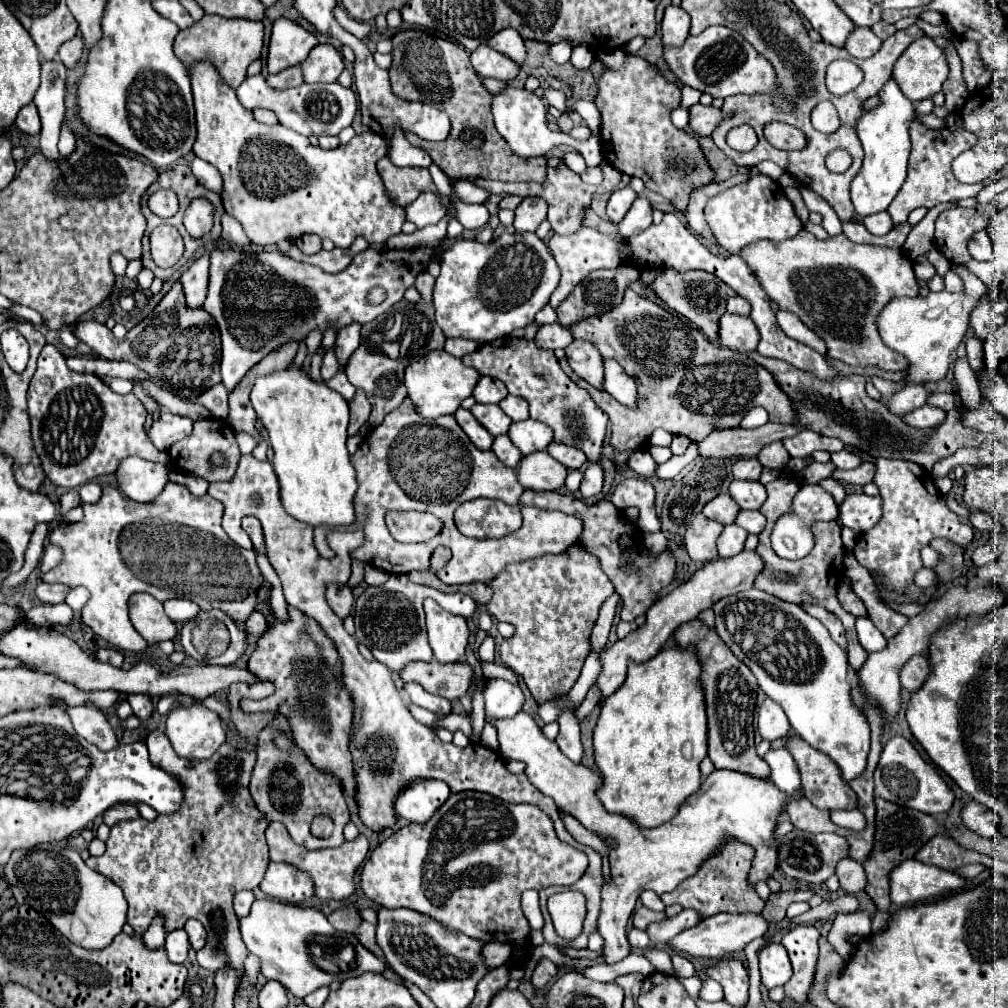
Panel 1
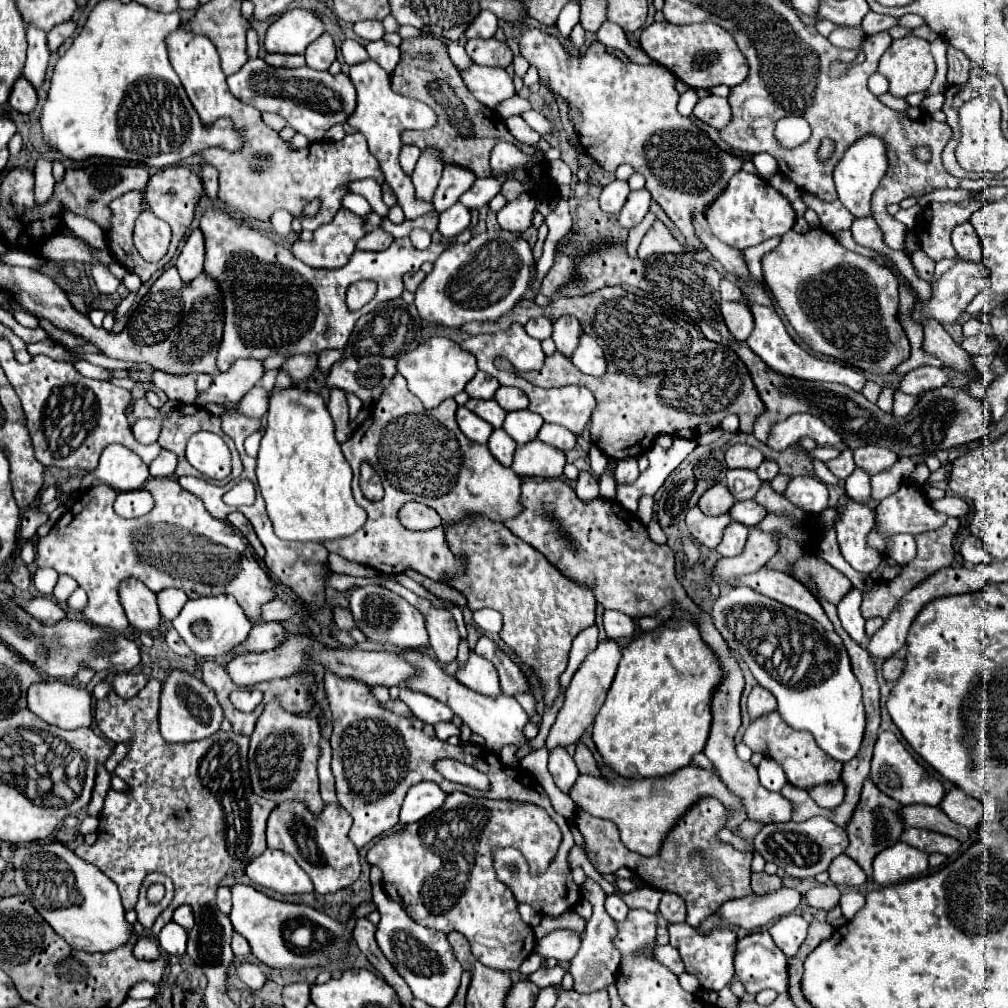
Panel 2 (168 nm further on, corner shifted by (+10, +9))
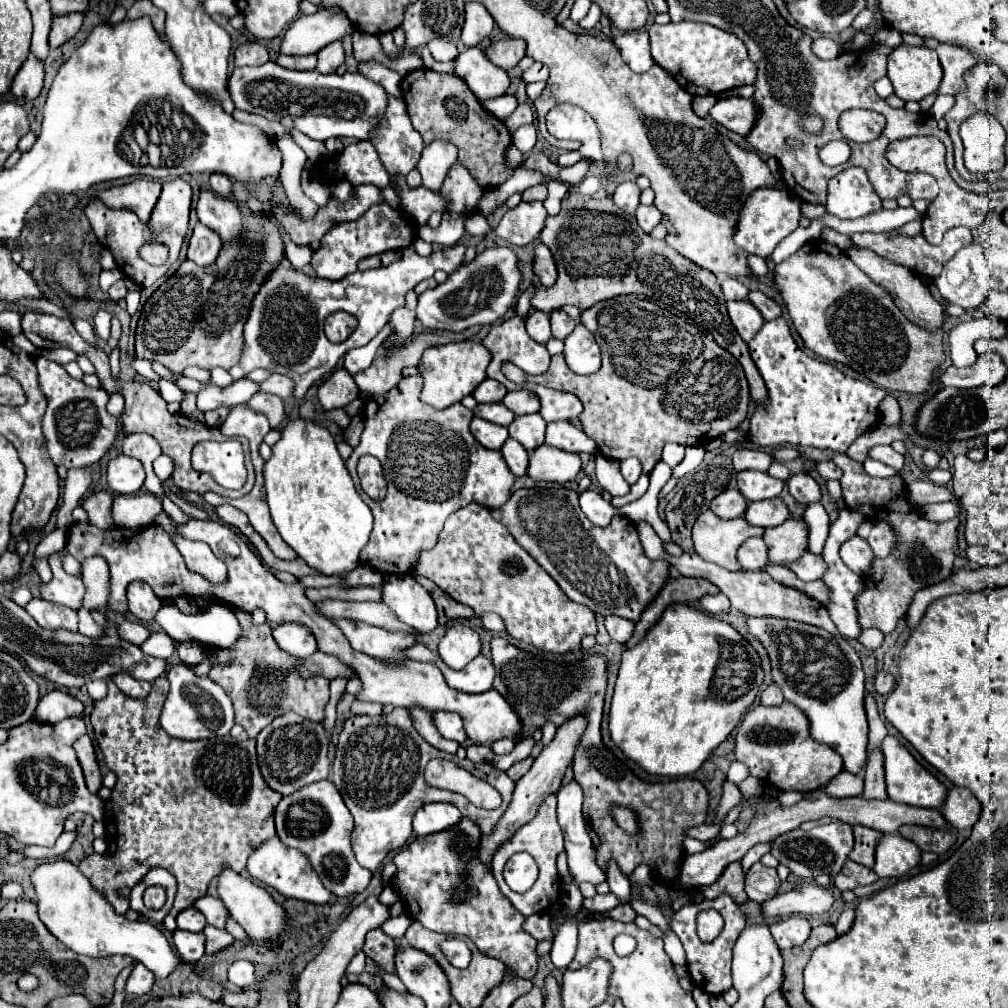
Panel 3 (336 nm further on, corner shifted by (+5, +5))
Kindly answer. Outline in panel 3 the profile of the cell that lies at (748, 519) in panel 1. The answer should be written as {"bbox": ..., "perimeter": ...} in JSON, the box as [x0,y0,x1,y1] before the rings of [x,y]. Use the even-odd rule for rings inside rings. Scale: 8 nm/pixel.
{"bbox":[743,497,789,529],"perimeter":[[[781,497],[765,499],[765,501],[749,503],[743,517],[749,525],[755,525],[755,527],[763,527],[763,529],[777,527],[779,523],[783,523],[789,517],[789,509]]]}

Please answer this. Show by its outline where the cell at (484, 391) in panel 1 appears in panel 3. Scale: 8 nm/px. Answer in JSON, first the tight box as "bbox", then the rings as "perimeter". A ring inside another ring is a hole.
{"bbox":[473,379,507,403],"perimeter":[[[485,379],[473,391],[473,397],[477,399],[477,403],[495,403],[495,401],[501,401],[505,395],[507,395],[505,385],[501,385],[499,381],[493,381],[493,379]]]}

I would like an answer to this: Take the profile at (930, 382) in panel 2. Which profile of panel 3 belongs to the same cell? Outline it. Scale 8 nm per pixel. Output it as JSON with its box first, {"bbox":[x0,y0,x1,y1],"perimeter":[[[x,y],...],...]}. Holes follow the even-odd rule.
{"bbox":[939,351,1007,389],"perimeter":[[[991,351],[981,355],[971,367],[945,369],[945,373],[941,373],[939,377],[939,383],[945,387],[959,387],[959,389],[991,387],[991,385],[999,385],[1005,379],[1005,375],[1007,375],[1007,367],[1003,359]]]}

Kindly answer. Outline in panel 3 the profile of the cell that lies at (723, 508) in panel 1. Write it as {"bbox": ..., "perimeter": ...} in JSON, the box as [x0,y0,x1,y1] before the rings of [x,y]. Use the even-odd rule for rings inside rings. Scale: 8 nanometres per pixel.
{"bbox":[709,489,747,519],"perimeter":[[[725,489],[719,497],[715,497],[715,501],[711,501],[709,509],[717,517],[735,519],[735,517],[741,517],[745,513],[747,501],[745,501],[745,497],[737,489]]]}

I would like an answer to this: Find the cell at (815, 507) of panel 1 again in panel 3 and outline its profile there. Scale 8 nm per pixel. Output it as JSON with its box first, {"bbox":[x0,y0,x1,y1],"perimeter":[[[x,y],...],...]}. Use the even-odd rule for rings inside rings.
{"bbox":[787,473,823,505],"perimeter":[[[809,473],[791,475],[791,477],[787,479],[787,485],[789,485],[789,493],[791,493],[799,503],[805,503],[805,505],[817,503],[817,501],[821,501],[821,497],[823,497],[821,485],[819,485]]]}

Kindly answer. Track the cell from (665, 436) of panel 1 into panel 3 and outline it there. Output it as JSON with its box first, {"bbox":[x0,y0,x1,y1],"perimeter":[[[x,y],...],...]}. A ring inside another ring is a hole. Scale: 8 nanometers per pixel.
{"bbox":[663,443,685,467],"perimeter":[[[667,443],[663,447],[663,461],[669,465],[669,467],[675,467],[683,461],[683,451],[685,447],[683,445],[677,445],[677,443]]]}

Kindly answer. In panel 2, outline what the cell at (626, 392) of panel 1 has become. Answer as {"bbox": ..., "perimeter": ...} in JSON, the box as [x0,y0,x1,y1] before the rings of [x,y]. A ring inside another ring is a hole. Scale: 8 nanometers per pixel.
{"bbox":[570,333,606,377],"perimeter":[[[586,333],[580,335],[580,343],[574,349],[570,359],[586,375],[598,377],[600,373],[606,373],[606,361],[604,361],[602,347],[594,341],[594,337],[590,337]]]}

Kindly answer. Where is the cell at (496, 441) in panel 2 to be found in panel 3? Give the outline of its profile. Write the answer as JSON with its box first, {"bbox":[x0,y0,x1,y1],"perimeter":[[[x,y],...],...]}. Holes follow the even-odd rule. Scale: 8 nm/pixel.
{"bbox":[501,439,529,475],"perimeter":[[[507,439],[505,443],[503,443],[503,449],[501,449],[501,453],[503,453],[503,459],[505,459],[505,463],[509,465],[509,469],[511,469],[511,473],[513,475],[525,475],[525,471],[527,471],[527,465],[529,465],[529,453],[525,451],[525,447],[519,443],[519,441],[515,441],[515,439]]]}

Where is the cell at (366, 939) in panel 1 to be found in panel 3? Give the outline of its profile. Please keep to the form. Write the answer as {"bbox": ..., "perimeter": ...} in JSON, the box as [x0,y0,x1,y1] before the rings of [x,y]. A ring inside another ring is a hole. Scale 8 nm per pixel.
{"bbox":[363,929,395,973],"perimeter":[[[375,929],[375,931],[367,933],[365,945],[363,945],[363,953],[369,959],[373,959],[387,973],[395,973],[395,963],[393,963],[395,941],[389,935],[385,935],[381,929]]]}

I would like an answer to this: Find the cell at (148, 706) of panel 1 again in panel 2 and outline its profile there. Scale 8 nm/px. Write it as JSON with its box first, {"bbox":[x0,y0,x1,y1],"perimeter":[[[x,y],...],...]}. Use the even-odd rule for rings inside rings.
{"bbox":[112,673,148,699],"perimeter":[[[124,673],[122,677],[112,679],[112,687],[116,689],[116,693],[122,699],[134,697],[146,683],[148,683],[148,679],[142,673]]]}

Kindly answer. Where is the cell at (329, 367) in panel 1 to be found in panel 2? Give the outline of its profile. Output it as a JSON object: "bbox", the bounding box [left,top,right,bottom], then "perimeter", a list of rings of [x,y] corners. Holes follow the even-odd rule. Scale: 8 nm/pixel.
{"bbox":[278,357,316,383],"perimeter":[[[292,357],[292,359],[288,359],[286,363],[282,363],[280,367],[278,367],[278,371],[286,371],[290,377],[292,377],[292,381],[296,383],[296,381],[302,381],[302,379],[306,379],[306,377],[310,377],[310,373],[316,369],[316,361],[314,361],[314,357]]]}

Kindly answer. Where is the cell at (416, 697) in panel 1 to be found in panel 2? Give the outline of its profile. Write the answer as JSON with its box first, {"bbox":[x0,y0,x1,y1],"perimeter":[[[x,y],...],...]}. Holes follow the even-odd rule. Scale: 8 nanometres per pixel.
{"bbox":[400,687,454,725],"perimeter":[[[400,687],[400,699],[408,705],[408,709],[428,725],[436,725],[440,721],[452,721],[454,713],[448,705],[442,705],[440,701],[434,701],[432,697],[426,697],[424,693],[414,693],[410,689]]]}

